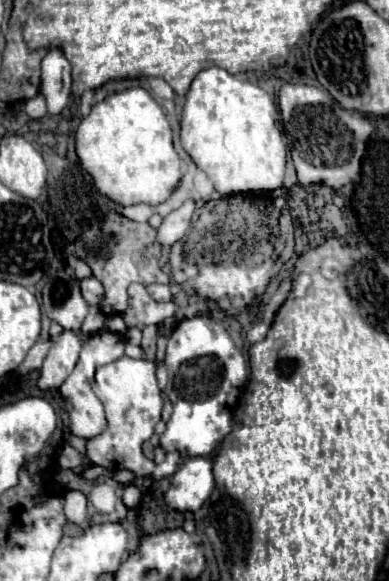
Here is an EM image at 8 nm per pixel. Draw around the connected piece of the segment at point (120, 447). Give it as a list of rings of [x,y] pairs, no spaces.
[[[122,356],[96,370],[94,392],[106,408],[108,428],[86,442],[86,454],[90,462],[106,466],[110,470],[128,468],[140,476],[150,474],[156,464],[142,454],[142,444],[154,434],[154,426],[160,422],[162,412],[162,396],[156,382],[156,364]]]

